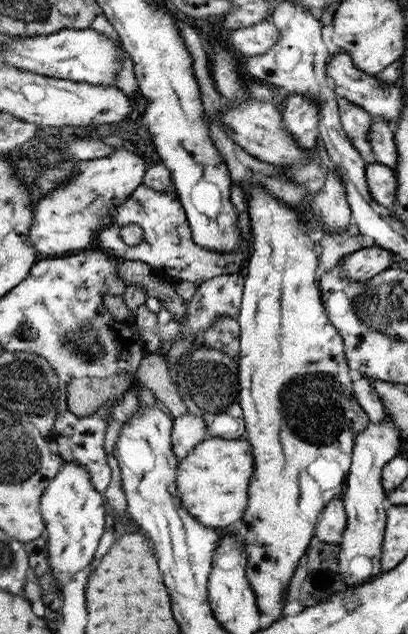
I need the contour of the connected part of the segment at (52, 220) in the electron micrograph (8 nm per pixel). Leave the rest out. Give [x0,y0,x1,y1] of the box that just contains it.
[30,145,147,260]

